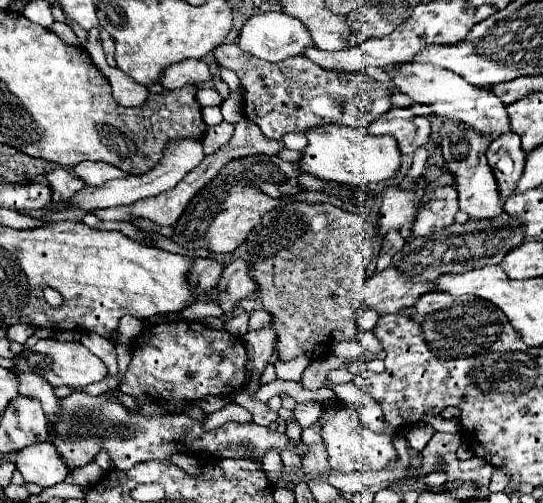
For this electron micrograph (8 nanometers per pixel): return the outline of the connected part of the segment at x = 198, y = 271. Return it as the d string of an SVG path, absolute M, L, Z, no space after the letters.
M195 259L189 271L189 283L197 289L197 293L211 291L223 273L223 265L217 259Z

